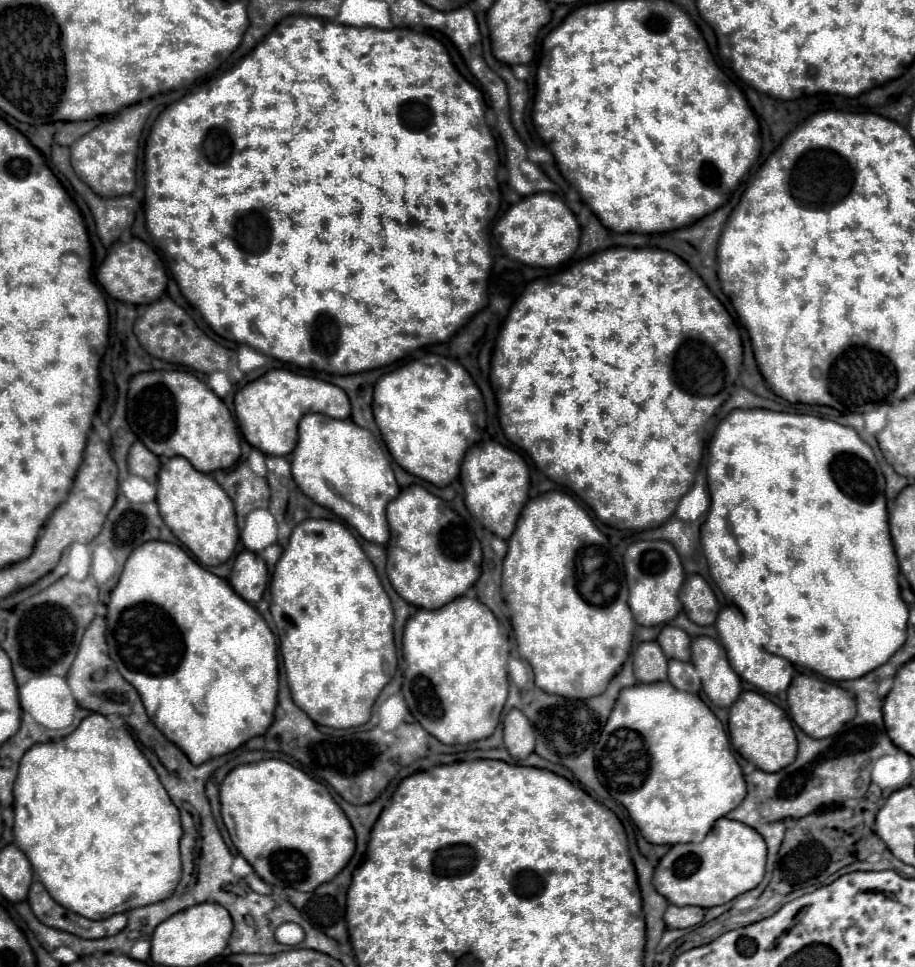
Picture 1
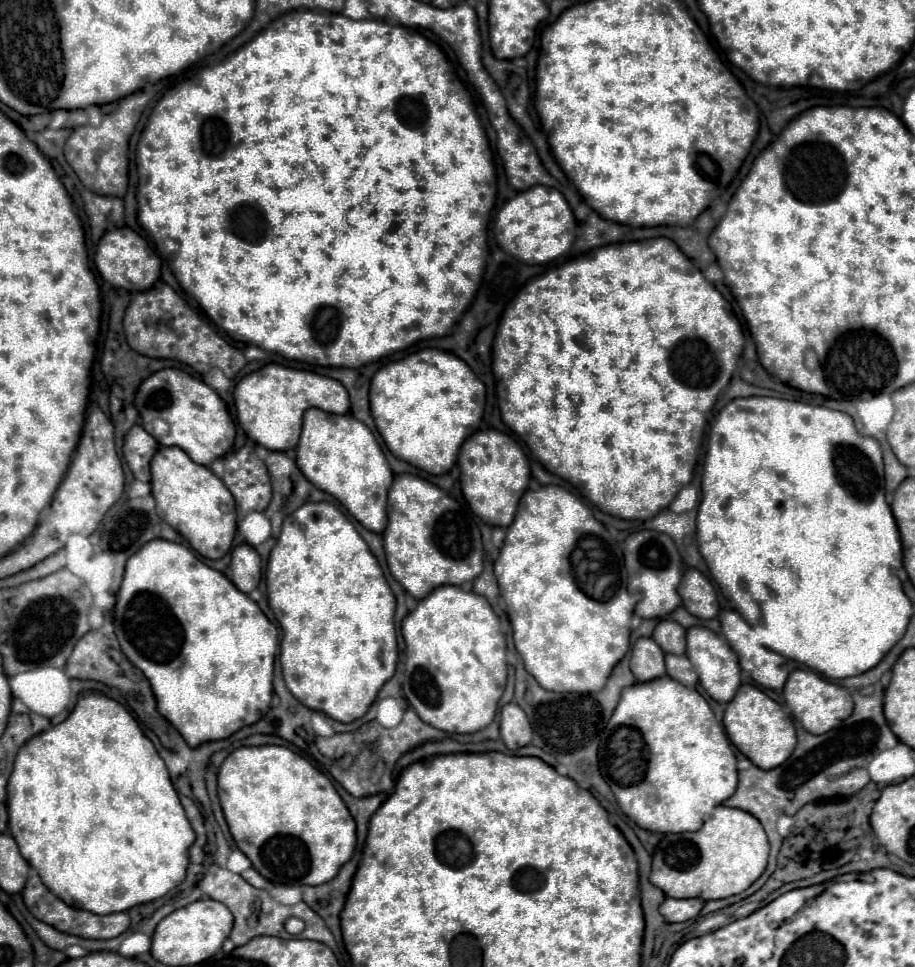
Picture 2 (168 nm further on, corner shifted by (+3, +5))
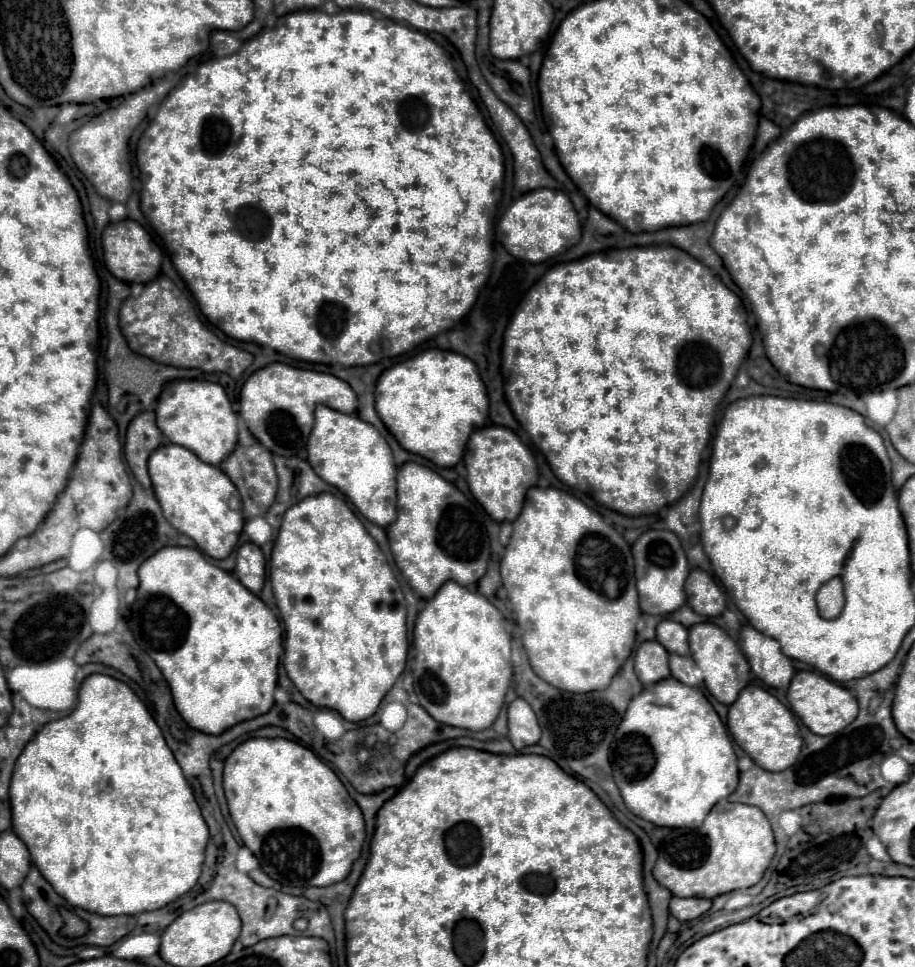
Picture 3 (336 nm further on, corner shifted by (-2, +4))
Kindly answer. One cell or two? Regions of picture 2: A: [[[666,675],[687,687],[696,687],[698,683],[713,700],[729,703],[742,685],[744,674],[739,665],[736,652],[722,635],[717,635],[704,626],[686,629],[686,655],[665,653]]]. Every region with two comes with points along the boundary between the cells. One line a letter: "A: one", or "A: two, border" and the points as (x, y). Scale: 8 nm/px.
A: two, border (687, 655), (687, 659), (694, 669), (698, 682)

